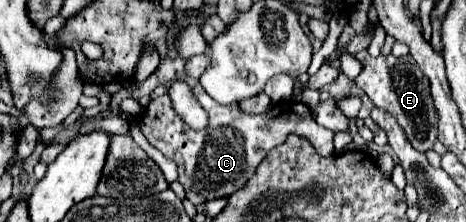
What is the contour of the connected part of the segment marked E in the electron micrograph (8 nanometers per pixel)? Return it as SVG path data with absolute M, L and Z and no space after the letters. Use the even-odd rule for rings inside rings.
M360 51L354 57L362 63L360 75L354 79L356 87L360 87L376 107L380 107L396 117L398 125L402 125L402 129L406 131L406 137L410 139L414 149L418 149L420 153L426 153L430 149L440 155L448 153L448 147L444 147L438 141L438 127L436 127L438 113L434 111L434 101L430 97L430 83L426 79L426 75L422 75L418 65L414 63L412 55L406 55L402 61L402 59L396 59L394 55L370 57L368 51ZM398 63L404 63L404 71L398 69ZM398 73L404 73L404 77Z

